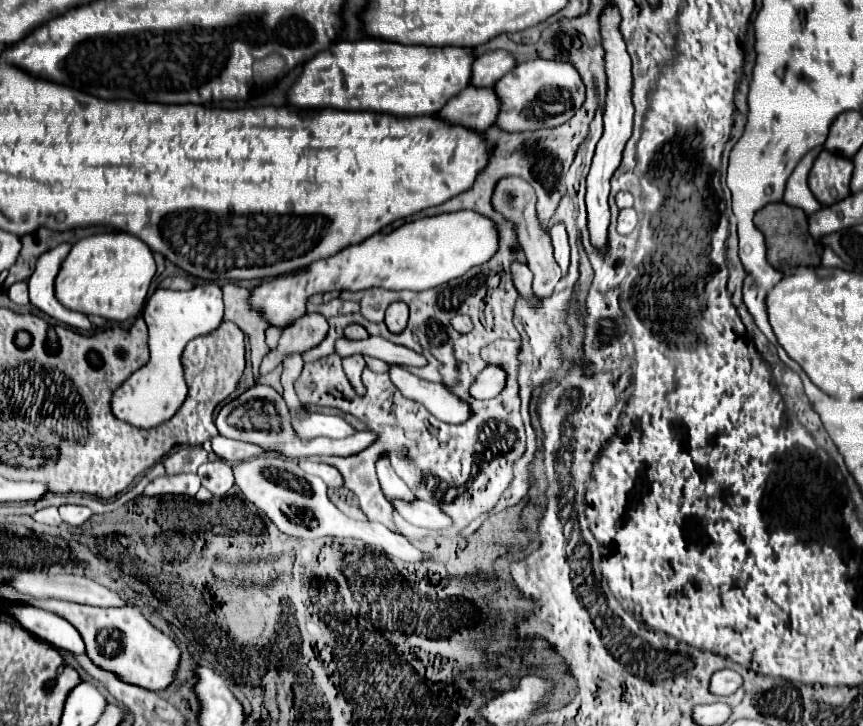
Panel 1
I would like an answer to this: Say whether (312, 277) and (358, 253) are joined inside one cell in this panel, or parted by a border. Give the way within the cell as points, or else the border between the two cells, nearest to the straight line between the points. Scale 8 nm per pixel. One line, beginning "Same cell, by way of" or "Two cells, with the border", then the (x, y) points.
Same cell, by way of (312, 276), (327, 271), (334, 262), (349, 267)

